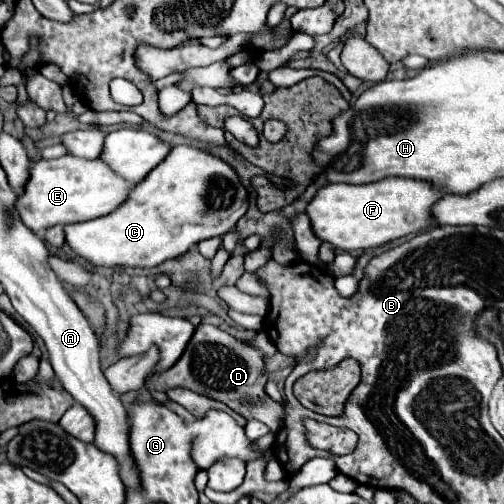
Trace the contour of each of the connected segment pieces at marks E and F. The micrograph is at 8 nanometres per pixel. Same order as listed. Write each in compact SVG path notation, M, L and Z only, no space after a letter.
M67 154L57 160L39 160L31 166L31 178L25 186L25 192L17 198L17 210L23 224L39 234L55 224L87 222L107 216L127 200L131 188L133 184L111 172L103 160L83 160Z
M387 176L383 180L377 180L377 182L371 182L371 184L359 184L359 186L353 186L353 184L327 184L309 202L307 216L311 218L313 232L319 240L329 242L337 250L343 250L343 252L367 250L367 248L375 248L375 246L381 246L381 244L411 236L411 234L419 234L421 230L427 230L431 226L435 226L433 216L431 216L431 208L443 196L445 196L445 192L437 184L431 186L427 180L423 182L423 180L397 178L397 176Z

